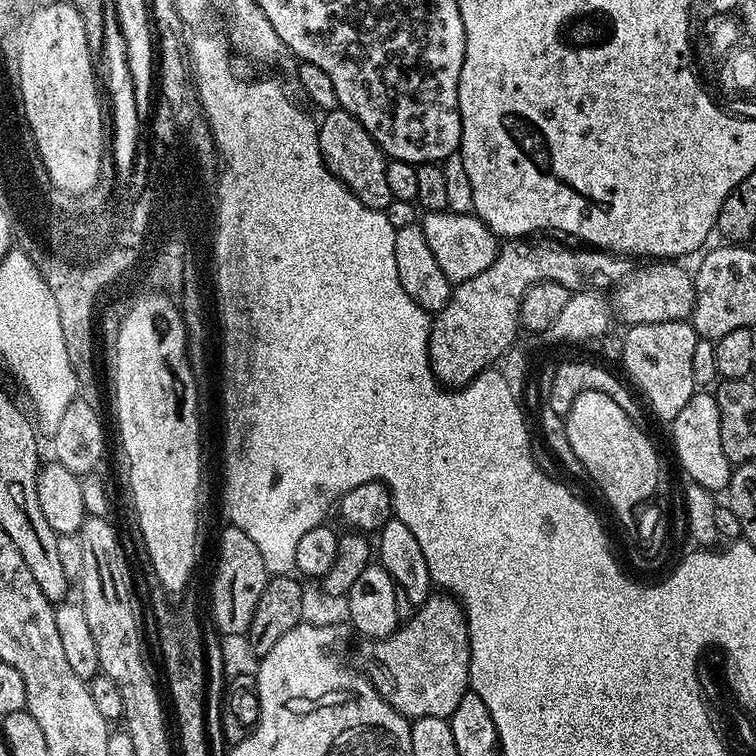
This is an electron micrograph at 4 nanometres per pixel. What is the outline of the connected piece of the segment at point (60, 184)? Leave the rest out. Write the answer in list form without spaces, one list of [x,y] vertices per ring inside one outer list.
[[[59,2],[53,8],[43,9],[40,16],[34,18],[34,23],[28,28],[24,39],[24,101],[26,101],[25,110],[32,115],[34,142],[39,143],[38,153],[41,154],[41,160],[45,163],[53,186],[78,196],[91,193],[101,183],[100,167],[103,166],[104,160],[106,164],[106,120],[105,117],[104,120],[100,117],[100,96],[96,93],[96,72],[92,69],[92,52],[94,52],[93,47],[86,40],[86,26],[82,26],[82,18],[70,2]]]

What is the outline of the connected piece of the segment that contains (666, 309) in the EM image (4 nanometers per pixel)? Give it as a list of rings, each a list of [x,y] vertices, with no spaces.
[[[648,262],[645,268],[637,267],[610,296],[610,312],[624,323],[649,324],[650,322],[674,322],[688,320],[696,307],[696,281],[693,273],[679,268],[676,262]]]

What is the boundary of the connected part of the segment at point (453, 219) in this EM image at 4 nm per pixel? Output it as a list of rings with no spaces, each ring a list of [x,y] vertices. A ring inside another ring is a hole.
[[[424,212],[418,223],[426,234],[426,246],[430,246],[442,274],[453,286],[482,274],[500,253],[501,241],[472,212]]]

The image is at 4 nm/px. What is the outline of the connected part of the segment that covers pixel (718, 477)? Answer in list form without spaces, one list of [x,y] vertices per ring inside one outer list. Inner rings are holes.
[[[698,390],[682,406],[682,410],[672,421],[672,444],[676,447],[676,456],[684,467],[684,472],[691,483],[702,486],[716,494],[727,489],[728,480],[732,476],[733,465],[729,464],[722,450],[722,438],[718,430],[718,402],[715,395],[708,390]]]

